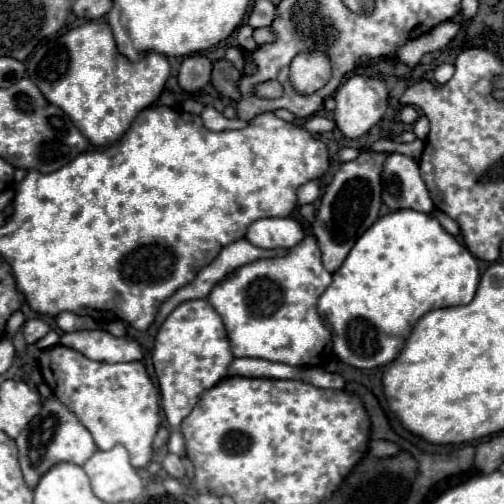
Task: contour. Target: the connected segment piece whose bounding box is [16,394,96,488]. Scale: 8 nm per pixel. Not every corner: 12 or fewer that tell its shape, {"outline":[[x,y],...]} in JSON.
{"outline":[[54,394],[16,446],[30,488],[52,462],[84,464],[90,432]]}

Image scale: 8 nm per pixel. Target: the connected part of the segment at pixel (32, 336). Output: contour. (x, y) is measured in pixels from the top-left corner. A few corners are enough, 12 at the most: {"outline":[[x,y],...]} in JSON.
{"outline":[[30,318],[22,328],[28,344],[50,330],[44,318]]}

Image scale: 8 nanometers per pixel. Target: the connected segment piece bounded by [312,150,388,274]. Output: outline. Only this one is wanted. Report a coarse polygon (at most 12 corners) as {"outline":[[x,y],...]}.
{"outline":[[364,150],[326,186],[314,236],[336,272],[380,212],[380,166]]}

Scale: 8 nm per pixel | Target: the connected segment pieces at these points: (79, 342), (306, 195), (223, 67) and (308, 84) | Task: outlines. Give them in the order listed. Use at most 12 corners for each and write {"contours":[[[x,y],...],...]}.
{"contours":[[[78,330],[60,344],[98,362],[136,362],[142,348],[132,336]],[[320,178],[298,190],[298,204],[310,204],[320,196]],[[222,58],[212,84],[220,96],[240,100],[240,70]],[[302,52],[290,66],[292,84],[312,94],[332,75],[324,52]]]}

